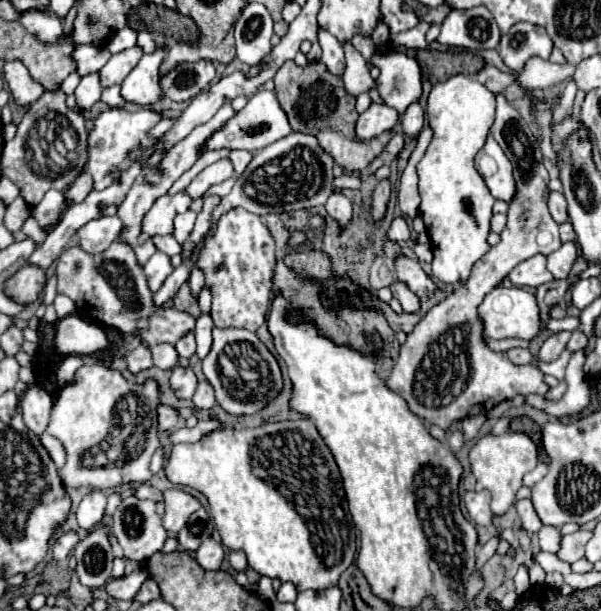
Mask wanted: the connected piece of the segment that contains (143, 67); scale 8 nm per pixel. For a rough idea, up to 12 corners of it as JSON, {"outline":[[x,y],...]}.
{"outline":[[165,51],[143,55],[121,83],[135,105],[159,101],[159,63]]}

